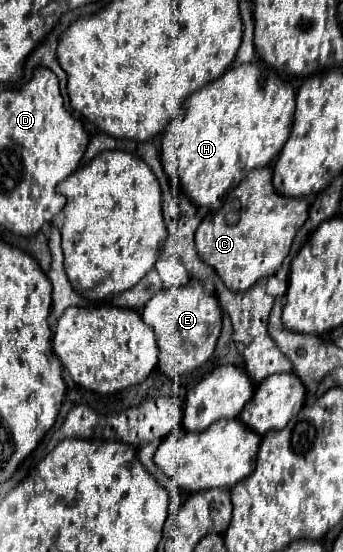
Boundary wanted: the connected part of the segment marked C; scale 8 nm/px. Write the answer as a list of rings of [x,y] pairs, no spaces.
[[[256,168],[236,186],[218,212],[204,216],[196,230],[196,248],[200,258],[218,272],[228,288],[246,292],[260,278],[276,274],[306,218],[308,202],[276,194],[272,188],[272,168]]]

